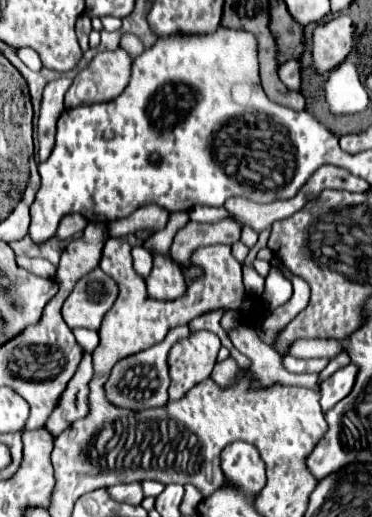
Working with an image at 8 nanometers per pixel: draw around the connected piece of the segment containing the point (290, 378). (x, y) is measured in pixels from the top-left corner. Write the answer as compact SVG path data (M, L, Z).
M237 325L227 335L233 341L233 345L251 359L249 369L257 386L271 387L273 383L281 383L281 385L315 387L317 375L289 373L285 367L281 367L281 357L275 355L273 349L257 337L255 329L249 329L247 325Z

